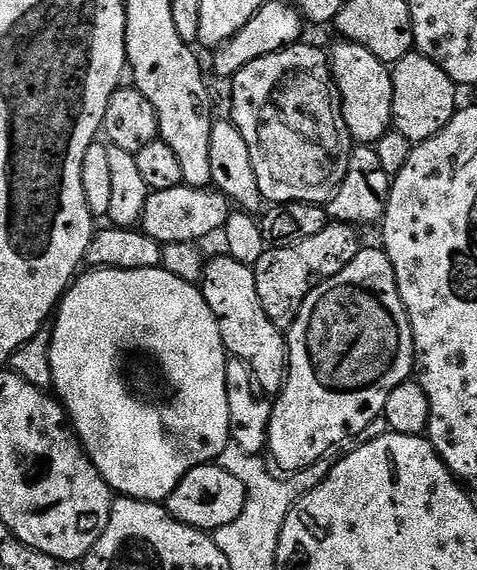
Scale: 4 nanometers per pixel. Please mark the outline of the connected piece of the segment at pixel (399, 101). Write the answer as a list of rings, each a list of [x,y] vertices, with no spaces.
[[[413,52],[398,60],[392,67],[392,83],[394,84],[394,112],[392,124],[394,129],[406,140],[419,144],[441,134],[450,124],[450,120],[458,109],[456,83],[424,54]]]

